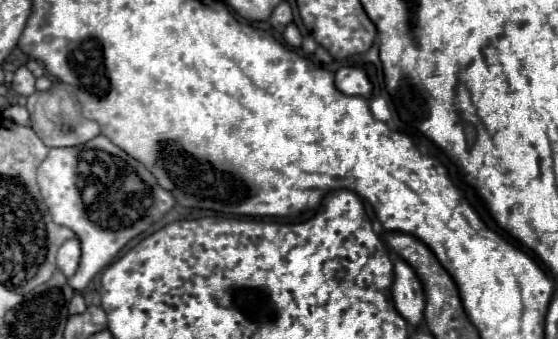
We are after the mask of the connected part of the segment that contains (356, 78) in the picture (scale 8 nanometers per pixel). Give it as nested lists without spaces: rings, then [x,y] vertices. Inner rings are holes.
[[[341,67],[335,73],[335,81],[337,81],[337,89],[341,89],[341,93],[359,95],[359,97],[371,95],[371,83],[369,83],[365,71],[359,67]]]

